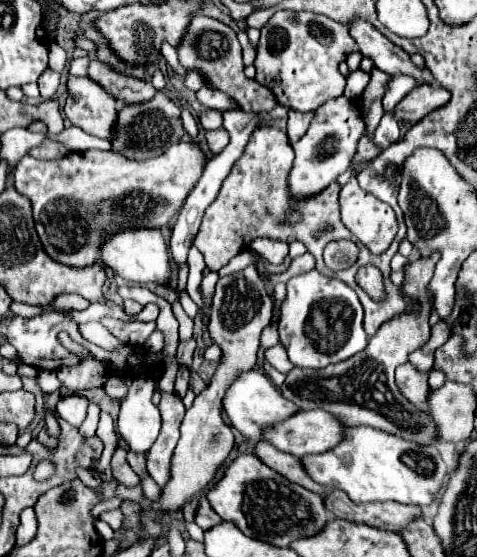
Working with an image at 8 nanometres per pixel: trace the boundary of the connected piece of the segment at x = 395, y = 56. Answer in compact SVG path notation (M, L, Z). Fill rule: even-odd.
M353 20L349 24L349 34L355 38L359 52L363 56L369 56L375 66L391 76L413 76L417 84L425 84L429 80L427 68L419 68L411 62L409 54L395 46L389 38L385 38L377 28L373 28L365 20Z

